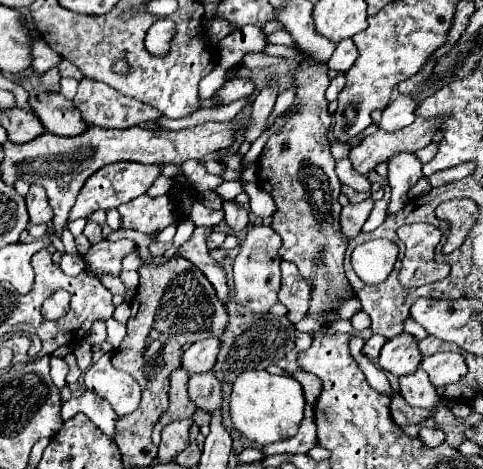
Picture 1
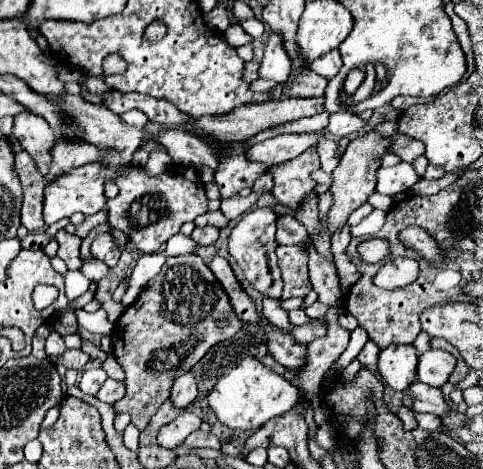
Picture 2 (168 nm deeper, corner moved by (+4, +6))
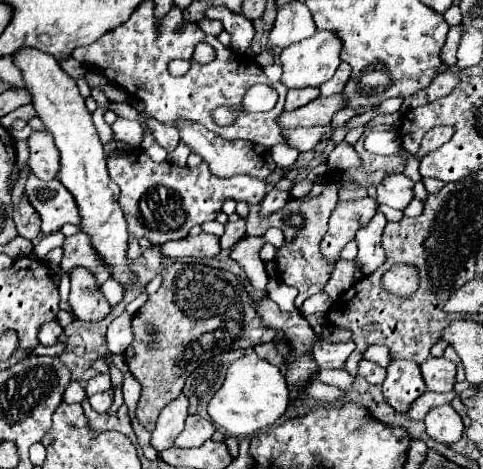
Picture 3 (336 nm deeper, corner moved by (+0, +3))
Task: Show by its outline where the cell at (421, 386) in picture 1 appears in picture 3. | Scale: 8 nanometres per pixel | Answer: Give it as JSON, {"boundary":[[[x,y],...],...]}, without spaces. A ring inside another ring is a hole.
{"boundary":[[[439,405],[433,407],[425,417],[427,433],[447,445],[453,445],[463,435],[463,421],[459,413],[451,405]]]}

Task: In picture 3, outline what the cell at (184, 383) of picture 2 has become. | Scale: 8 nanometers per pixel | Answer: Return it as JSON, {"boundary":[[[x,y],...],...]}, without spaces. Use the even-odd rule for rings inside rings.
{"boundary":[[[181,393],[177,399],[173,399],[161,411],[161,415],[157,419],[157,427],[151,437],[151,443],[159,453],[161,453],[161,449],[171,447],[175,437],[183,431],[183,425],[187,419],[187,407],[189,407],[189,397],[185,393]]]}

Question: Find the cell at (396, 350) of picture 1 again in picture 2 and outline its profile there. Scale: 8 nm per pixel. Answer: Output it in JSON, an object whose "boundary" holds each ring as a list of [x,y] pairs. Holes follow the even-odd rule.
{"boundary":[[[389,346],[379,354],[379,374],[383,382],[395,390],[405,392],[417,380],[417,352],[413,346]]]}

